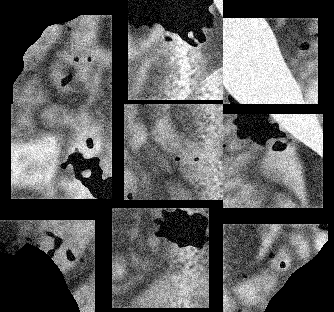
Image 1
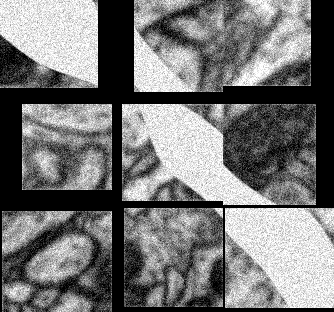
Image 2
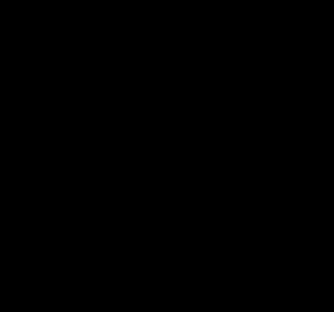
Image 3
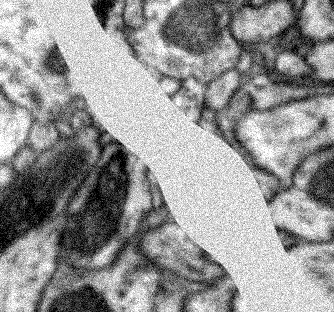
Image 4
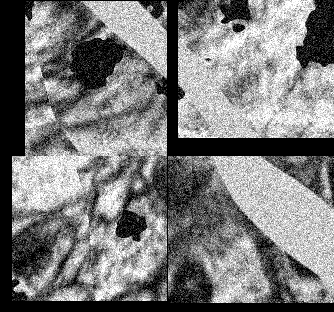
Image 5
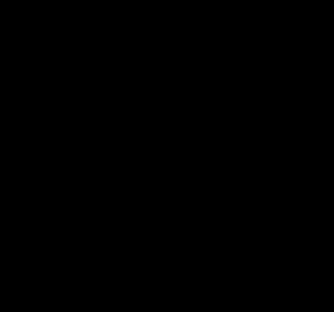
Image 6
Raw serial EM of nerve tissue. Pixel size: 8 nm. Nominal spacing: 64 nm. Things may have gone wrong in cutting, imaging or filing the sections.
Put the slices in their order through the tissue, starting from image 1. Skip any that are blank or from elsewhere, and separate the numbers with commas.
1, 4, 2, 5

